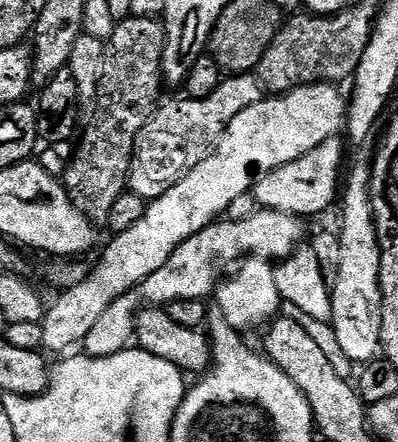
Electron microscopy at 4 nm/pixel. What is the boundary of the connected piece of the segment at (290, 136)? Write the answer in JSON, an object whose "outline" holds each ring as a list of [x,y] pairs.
{"outline":[[[307,85],[305,89],[293,89],[291,93],[267,96],[260,103],[248,107],[248,111],[240,111],[240,115],[236,115],[226,128],[226,134],[219,137],[214,152],[209,153],[192,171],[188,171],[188,175],[184,175],[184,179],[180,179],[176,187],[164,191],[164,195],[149,202],[144,219],[140,219],[136,227],[128,227],[128,231],[111,236],[110,246],[103,251],[98,266],[94,270],[91,268],[86,278],[78,285],[69,286],[65,290],[66,294],[55,305],[51,304],[47,308],[46,315],[40,322],[42,349],[47,354],[65,354],[70,351],[65,349],[70,349],[73,345],[81,346],[88,331],[92,331],[92,326],[100,320],[100,315],[104,315],[104,311],[108,311],[108,307],[112,307],[116,299],[120,299],[126,293],[135,292],[142,281],[148,279],[148,275],[152,275],[152,271],[160,271],[160,267],[168,263],[172,251],[180,247],[180,243],[184,243],[201,229],[215,224],[227,212],[229,204],[234,199],[253,190],[258,178],[308,155],[329,137],[338,137],[347,124],[348,101],[344,95],[342,98],[342,91],[333,85]]]}

